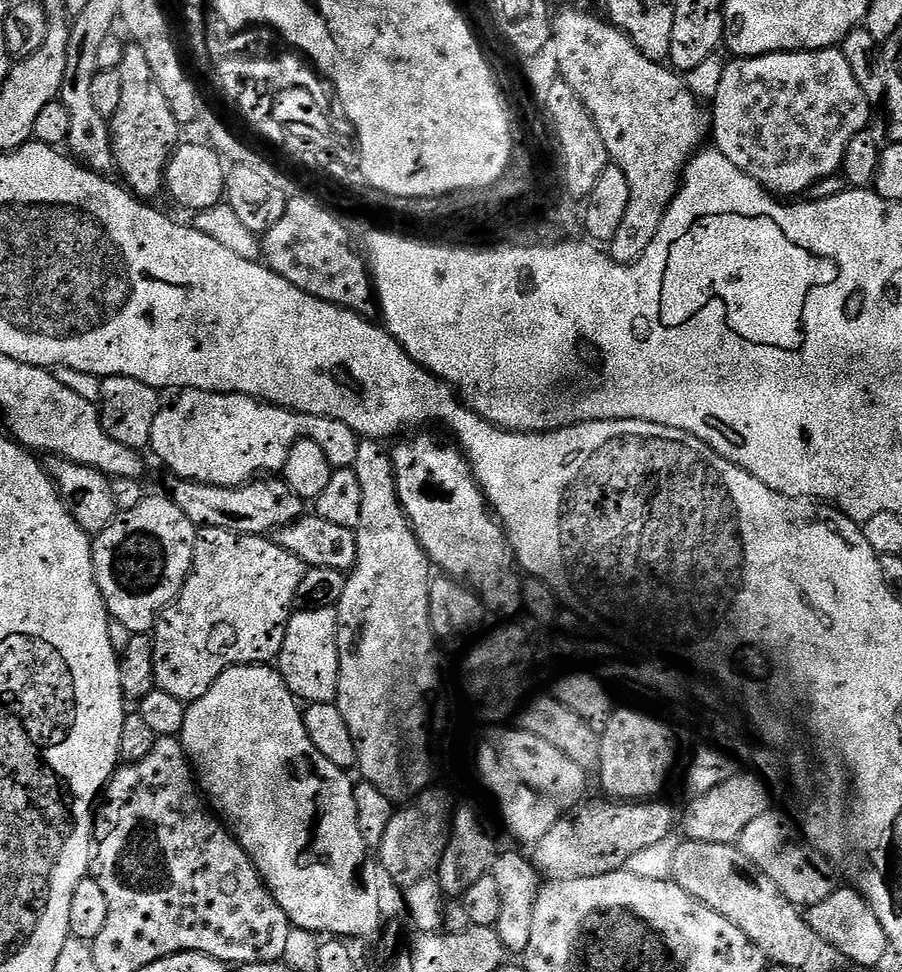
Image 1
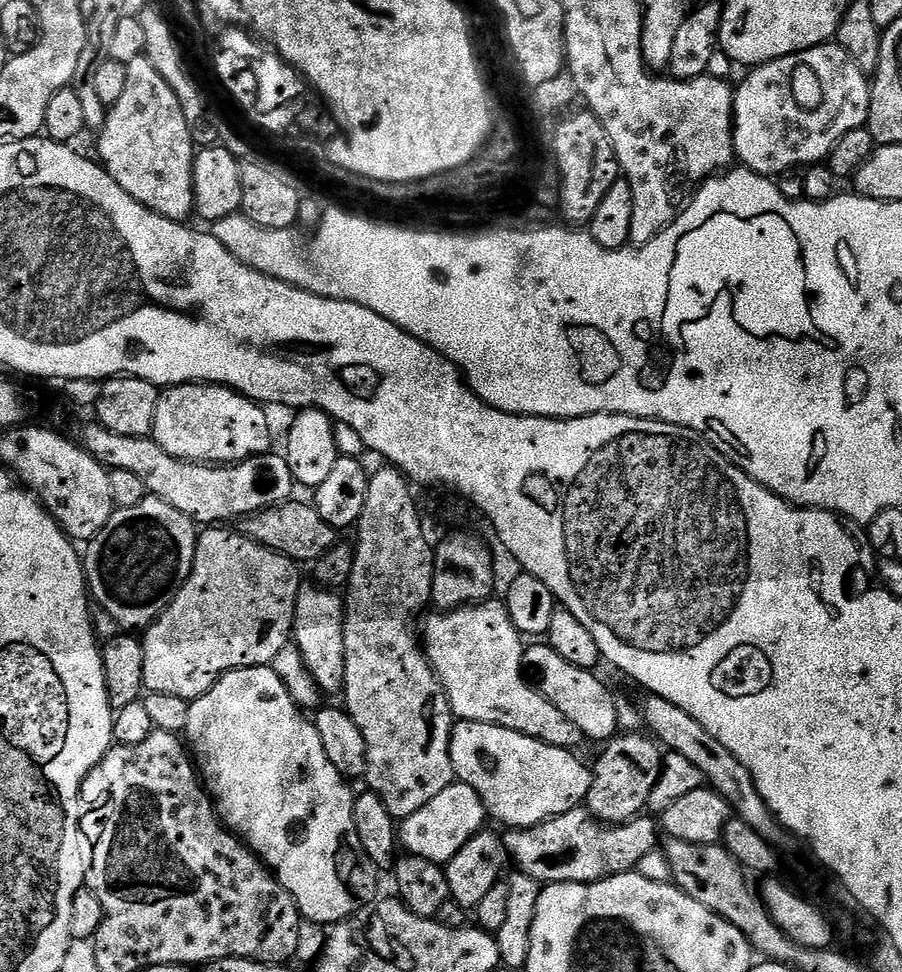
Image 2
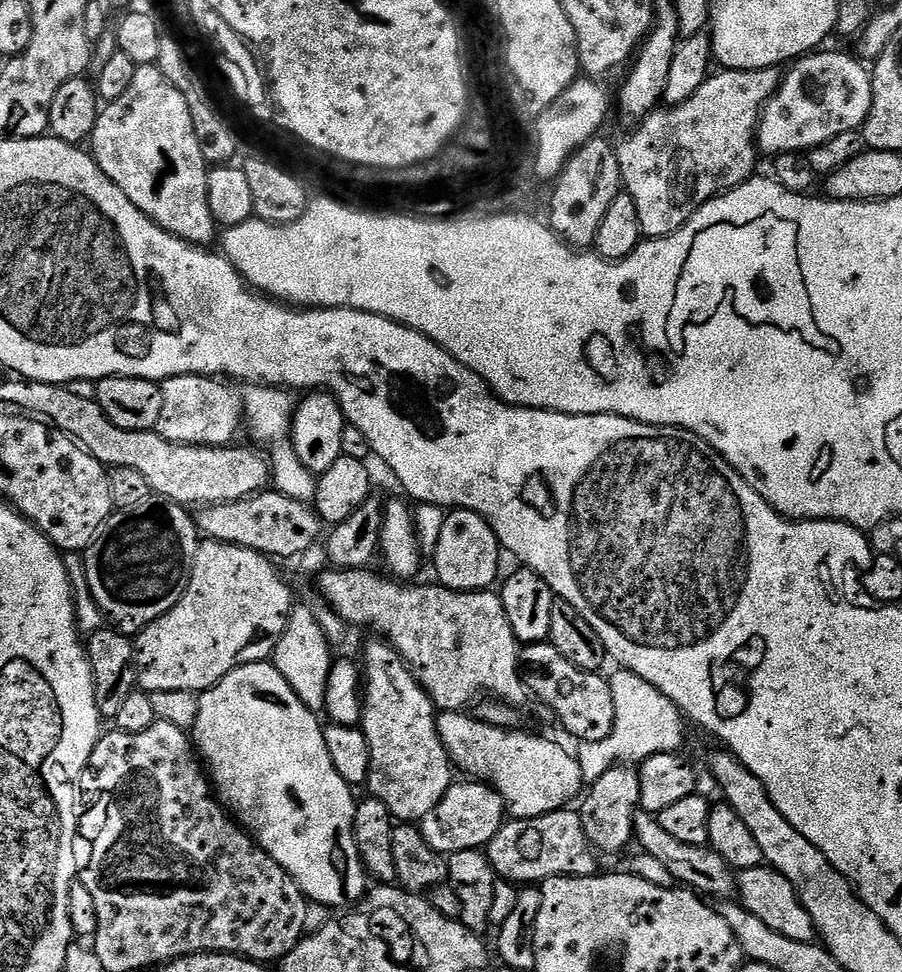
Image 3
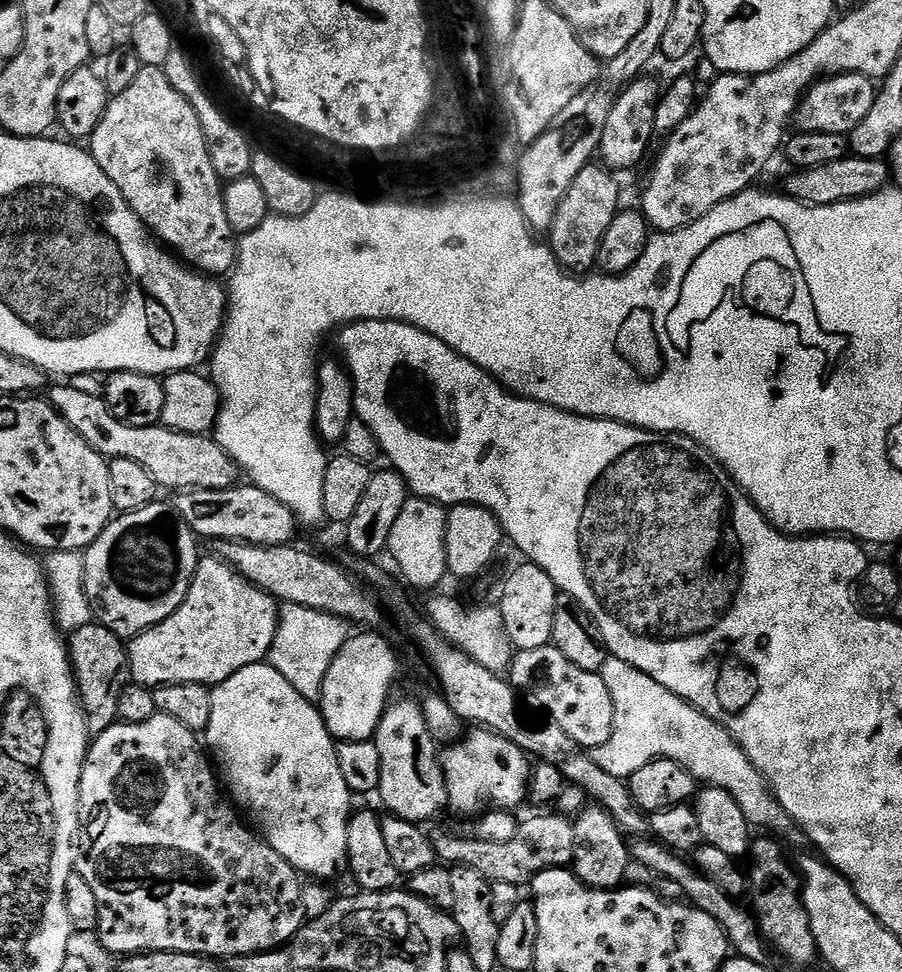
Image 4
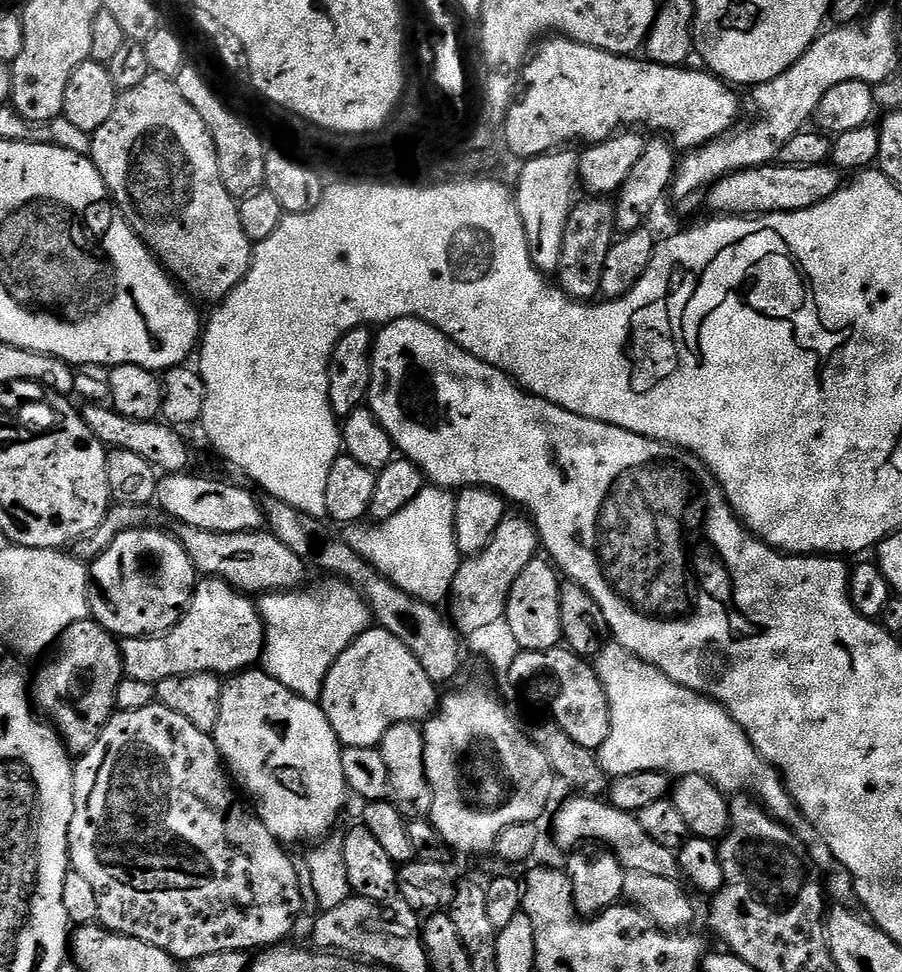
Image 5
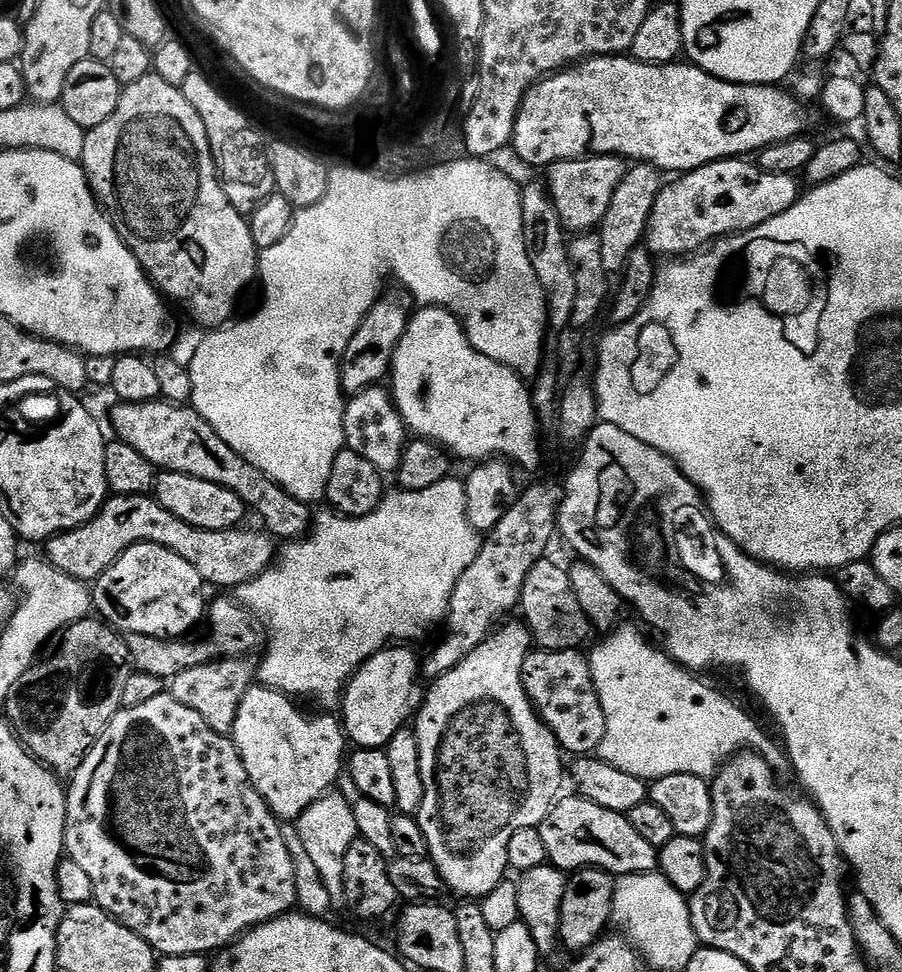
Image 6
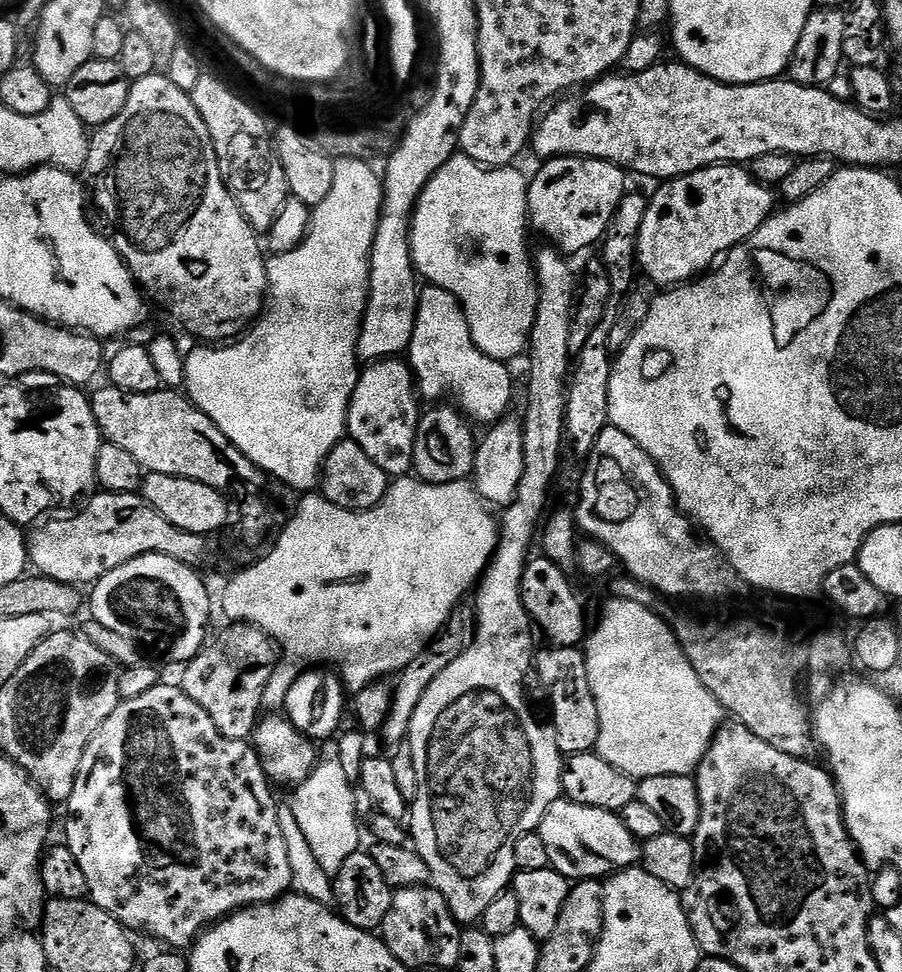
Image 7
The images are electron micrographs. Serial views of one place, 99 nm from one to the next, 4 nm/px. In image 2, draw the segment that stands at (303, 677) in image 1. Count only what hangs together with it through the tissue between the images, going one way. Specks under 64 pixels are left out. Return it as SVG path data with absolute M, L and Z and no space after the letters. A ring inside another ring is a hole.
M305 583L296 599L294 644L304 653L312 675L320 684L321 693L343 693L346 678L346 646L344 645L344 613L346 604L335 591Z

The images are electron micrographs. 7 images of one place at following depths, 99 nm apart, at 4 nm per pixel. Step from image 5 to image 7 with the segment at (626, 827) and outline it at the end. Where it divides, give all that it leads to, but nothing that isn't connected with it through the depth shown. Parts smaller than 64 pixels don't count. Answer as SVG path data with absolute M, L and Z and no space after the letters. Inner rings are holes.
M567 798L555 800L546 810L538 831L546 846L549 865L572 882L607 878L613 872L633 867L642 856L641 845L626 830L617 813L582 806Z

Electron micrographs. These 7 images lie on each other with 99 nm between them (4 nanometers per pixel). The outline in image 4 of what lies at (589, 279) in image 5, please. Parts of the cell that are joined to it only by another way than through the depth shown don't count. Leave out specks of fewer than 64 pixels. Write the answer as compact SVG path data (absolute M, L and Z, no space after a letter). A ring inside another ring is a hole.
M603 163L587 164L574 178L570 190L566 190L566 198L562 198L558 206L558 214L554 214L554 222L546 233L546 243L556 255L561 269L572 274L588 274L597 267L598 250L602 246L602 238L606 238L606 230L610 230L610 222L614 222L617 212L621 211L620 184L612 176Z

